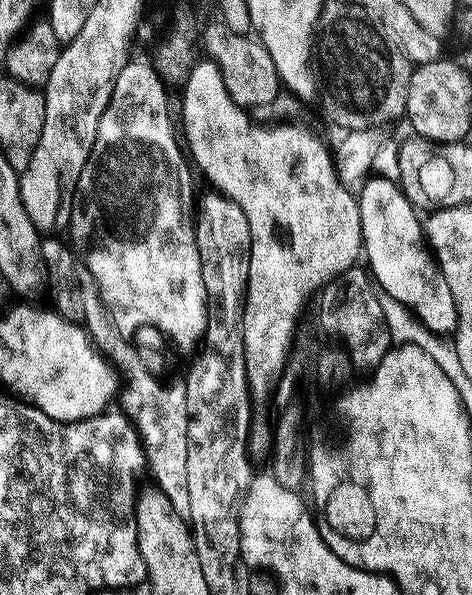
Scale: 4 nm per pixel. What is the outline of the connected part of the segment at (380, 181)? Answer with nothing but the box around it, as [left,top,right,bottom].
[357,175,456,336]

